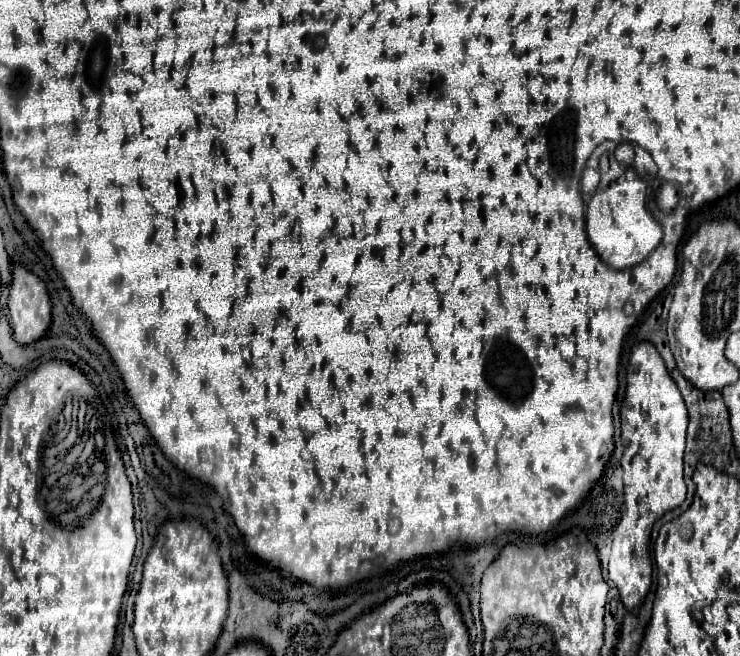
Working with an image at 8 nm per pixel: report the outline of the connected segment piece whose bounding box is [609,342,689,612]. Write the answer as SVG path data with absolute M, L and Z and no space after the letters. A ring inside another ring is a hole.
M641 342L631 350L627 366L627 392L619 414L621 438L625 446L621 458L625 500L621 506L621 520L613 530L609 578L615 582L623 606L635 612L645 602L651 588L651 528L665 512L679 506L687 492L683 478L683 452L689 418L679 388L667 374L667 368L651 342Z

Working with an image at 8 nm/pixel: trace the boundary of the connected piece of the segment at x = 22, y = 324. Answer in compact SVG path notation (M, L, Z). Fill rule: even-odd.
M13 268L9 290L9 320L13 336L27 346L43 338L51 324L51 302L45 284L25 268Z

